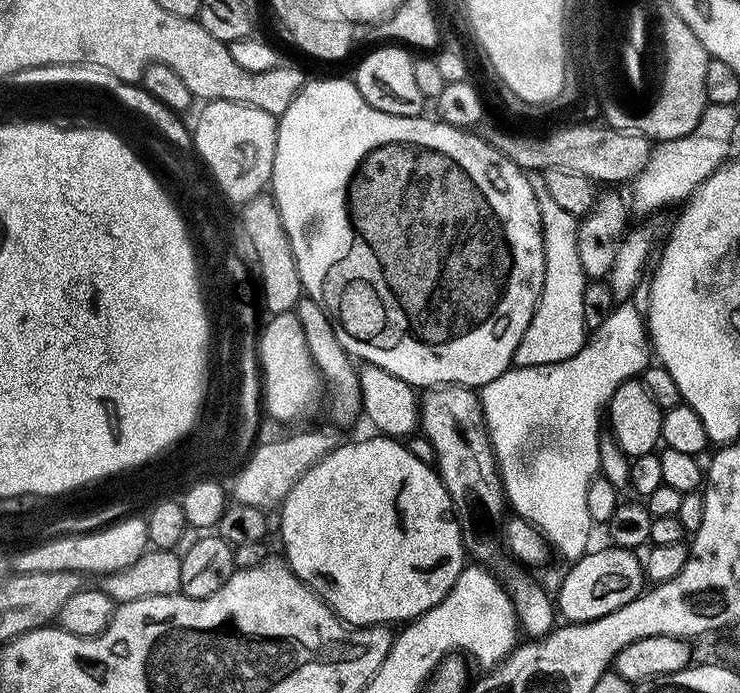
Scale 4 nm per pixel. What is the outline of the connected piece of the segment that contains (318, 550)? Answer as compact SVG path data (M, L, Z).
M376 434L373 435L373 437L373 440L360 440L357 444L344 444L342 446L340 444L339 446L336 446L332 453L326 454L326 456L322 458L321 461L317 462L314 467L301 474L301 477L298 478L294 487L289 490L288 496L285 497L283 503L281 503L278 508L278 512L280 512L280 540L284 543L285 557L283 556L283 559L286 561L288 567L292 569L292 573L295 574L302 583L307 584L308 587L311 588L312 591L315 592L316 595L319 596L345 624L349 626L400 626L407 621L416 620L426 610L438 606L438 602L442 602L442 598L446 598L446 594L451 592L453 586L456 584L458 574L466 567L466 560L464 560L464 556L466 557L466 540L463 535L460 537L460 524L456 521L455 516L457 513L453 511L454 505L451 498L448 497L446 486L440 481L439 471L437 471L431 463L420 461L416 458L415 455L410 452L408 447L401 443L399 439L389 438L383 434Z

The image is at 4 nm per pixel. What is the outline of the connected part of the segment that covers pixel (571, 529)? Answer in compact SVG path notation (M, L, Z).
M617 303L612 310L612 313L609 314L609 317L606 318L606 322L602 323L602 326L598 326L598 328L591 333L590 339L585 343L584 348L578 353L574 354L574 358L566 358L566 362L554 362L553 364L547 364L546 366L530 366L529 368L518 368L515 366L509 367L507 372L502 373L498 378L494 378L489 382L489 384L483 385L479 389L478 395L480 397L480 408L484 412L484 424L488 427L488 437L490 438L490 442L492 443L492 451L496 454L496 467L500 470L500 480L504 484L504 494L507 500L507 503L510 505L511 511L515 513L517 516L523 516L530 520L532 524L539 529L541 535L544 536L546 541L553 549L556 548L561 552L562 555L568 559L568 562L575 562L580 559L581 556L585 555L589 551L590 545L588 545L588 535L594 531L594 525L592 523L592 519L590 518L590 514L586 510L586 490L590 486L590 482L598 475L600 471L599 464L599 442L602 437L602 430L600 430L600 420L602 424L602 417L605 415L608 399L614 394L614 390L618 387L622 382L626 382L627 380L631 380L633 378L639 377L641 373L643 373L644 369L649 367L650 361L654 356L654 349L650 343L650 337L648 335L648 329L646 327L646 316L643 311L640 312L635 308L635 303Z

